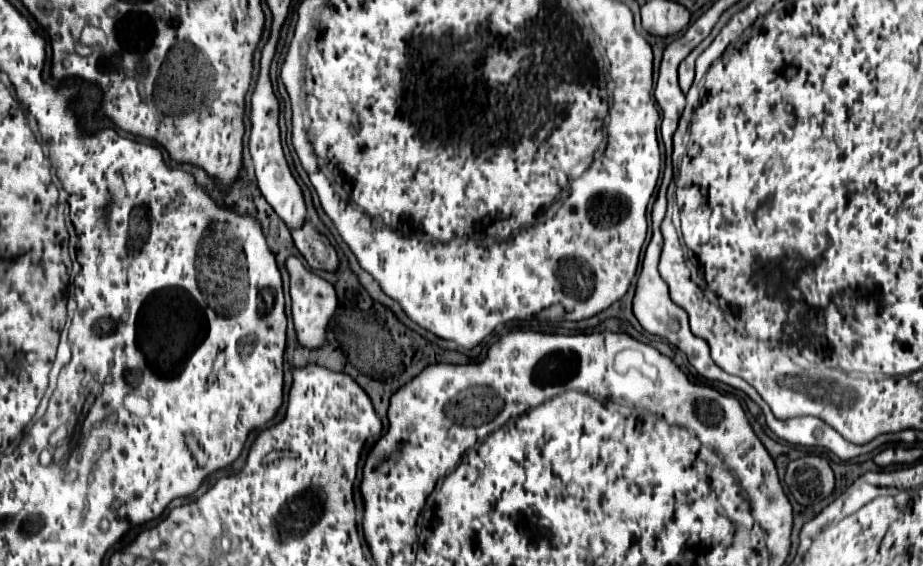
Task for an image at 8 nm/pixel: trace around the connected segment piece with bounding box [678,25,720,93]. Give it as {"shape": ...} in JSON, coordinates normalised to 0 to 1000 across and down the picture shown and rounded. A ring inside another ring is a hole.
{"shape":[[[776,44],[776,51],[737,111],[737,122],[735,122],[735,133],[737,133],[737,157],[741,161],[741,164],[745,164],[745,157],[748,157],[748,150],[750,150],[750,143],[752,143],[752,108],[754,108],[754,101],[774,72],[774,65],[778,62],[778,55],[780,55],[780,44]]]}

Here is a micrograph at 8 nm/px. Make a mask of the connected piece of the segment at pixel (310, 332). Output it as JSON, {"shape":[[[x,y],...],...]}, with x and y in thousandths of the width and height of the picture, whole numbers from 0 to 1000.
{"shape":[[[312,454],[310,458],[310,479],[314,482],[314,525],[316,525],[316,560],[319,560],[319,578],[321,592],[327,613],[332,617],[347,617],[353,610],[353,592],[355,592],[355,574],[362,564],[362,553],[366,546],[366,525],[362,507],[338,482],[323,454]]]}

